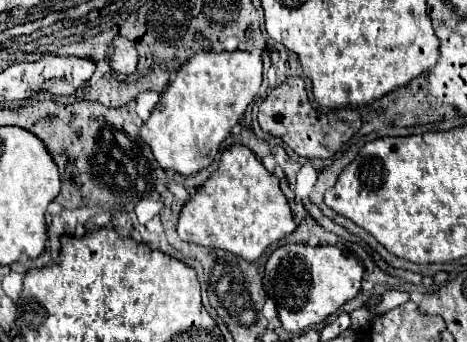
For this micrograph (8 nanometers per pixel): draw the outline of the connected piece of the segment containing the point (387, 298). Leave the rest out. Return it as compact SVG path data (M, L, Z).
M389 290L382 294L382 299L379 304L375 306L368 306L366 304L365 307L376 314L384 314L387 311L402 305L402 303L405 303L409 299L410 295L406 292Z

